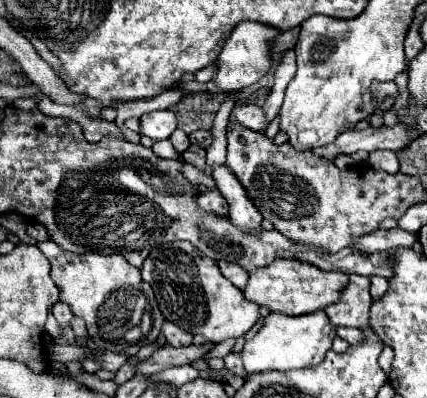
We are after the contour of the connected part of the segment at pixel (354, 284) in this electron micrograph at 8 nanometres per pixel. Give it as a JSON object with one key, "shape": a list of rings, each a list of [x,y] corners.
{"shape":[[[352,276],[348,282],[348,288],[342,292],[340,300],[336,304],[324,308],[324,312],[328,314],[328,318],[334,326],[364,328],[364,326],[368,326],[370,306],[372,306],[370,278]]]}

